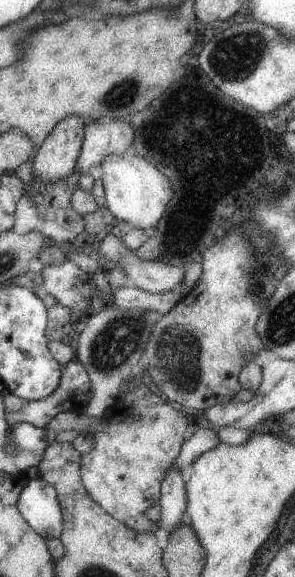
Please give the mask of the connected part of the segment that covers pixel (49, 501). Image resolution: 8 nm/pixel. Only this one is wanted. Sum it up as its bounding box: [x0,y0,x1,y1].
[17,476,62,538]

